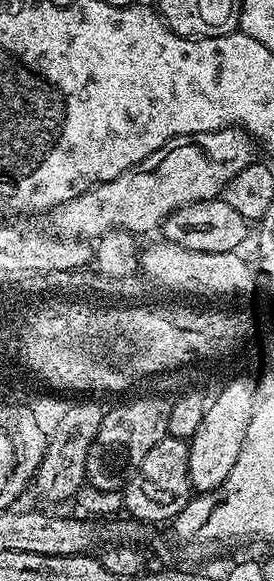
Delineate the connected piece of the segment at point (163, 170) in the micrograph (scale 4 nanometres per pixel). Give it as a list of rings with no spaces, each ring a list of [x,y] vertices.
[[[226,127],[220,131],[209,133],[193,133],[171,139],[161,149],[157,149],[149,157],[145,157],[137,165],[125,169],[115,179],[104,183],[96,183],[85,193],[73,197],[73,201],[65,201],[50,211],[50,230],[62,236],[84,241],[96,241],[108,233],[122,229],[127,233],[139,231],[158,232],[164,221],[177,209],[188,207],[190,203],[206,203],[215,201],[226,192],[227,184],[231,183],[241,169],[253,162],[251,155],[253,140],[246,131],[237,127]]]

